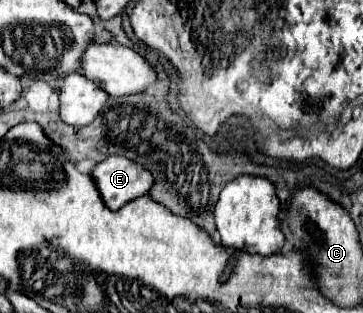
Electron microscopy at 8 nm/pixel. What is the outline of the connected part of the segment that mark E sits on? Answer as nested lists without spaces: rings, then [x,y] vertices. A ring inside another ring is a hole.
[[[111,155],[97,163],[91,175],[111,211],[121,209],[137,197],[149,195],[149,187],[153,187],[153,175],[149,175],[149,171],[145,171],[139,163],[133,163],[121,155]]]

